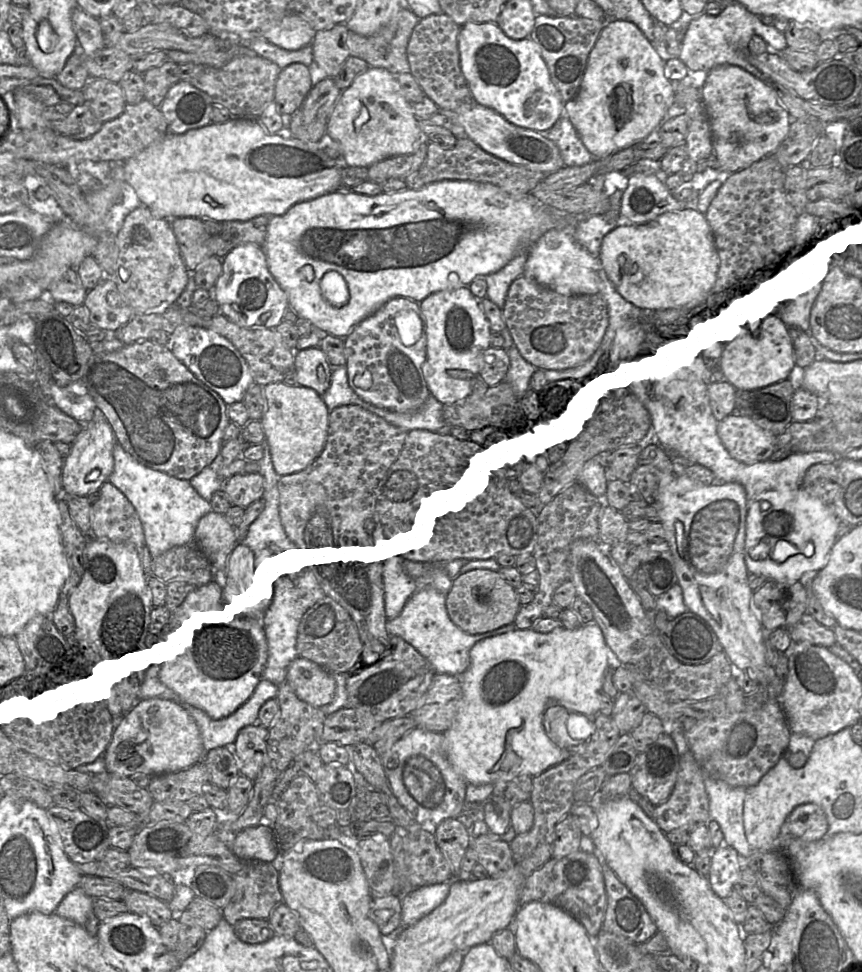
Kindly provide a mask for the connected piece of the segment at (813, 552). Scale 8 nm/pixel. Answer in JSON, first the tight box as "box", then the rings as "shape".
{"box":[744,488,839,583],"shape":[[[803,488],[762,492],[747,508],[744,558],[748,572],[780,583],[803,583],[812,579],[827,564],[831,549],[837,541],[839,523],[833,505],[825,504]]]}

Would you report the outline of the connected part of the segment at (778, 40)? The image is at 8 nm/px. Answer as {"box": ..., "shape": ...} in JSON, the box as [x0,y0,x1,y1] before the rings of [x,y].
{"box":[678,3,787,81],"shape":[[[733,3],[725,6],[717,16],[703,13],[693,20],[681,41],[678,58],[683,61],[690,73],[697,77],[706,75],[718,66],[734,65],[758,79],[767,81],[766,76],[747,60],[748,43],[753,35],[762,37],[772,51],[781,52],[787,47],[784,33],[773,25],[764,25],[758,15],[750,12],[742,4]]]}

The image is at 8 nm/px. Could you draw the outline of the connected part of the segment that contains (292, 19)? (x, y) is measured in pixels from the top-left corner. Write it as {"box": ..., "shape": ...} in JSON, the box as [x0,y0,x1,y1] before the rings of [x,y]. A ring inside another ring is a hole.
{"box":[258,15,316,50],"shape":[[[288,15],[278,23],[264,24],[258,34],[268,42],[286,50],[299,50],[310,45],[316,31],[297,15]]]}

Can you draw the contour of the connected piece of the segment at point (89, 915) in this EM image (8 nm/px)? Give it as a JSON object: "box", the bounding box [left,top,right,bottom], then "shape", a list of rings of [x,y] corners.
{"box":[55,886,100,936],"shape":[[[77,886],[59,903],[55,913],[81,925],[91,936],[97,936],[100,920],[93,910],[94,898]]]}

